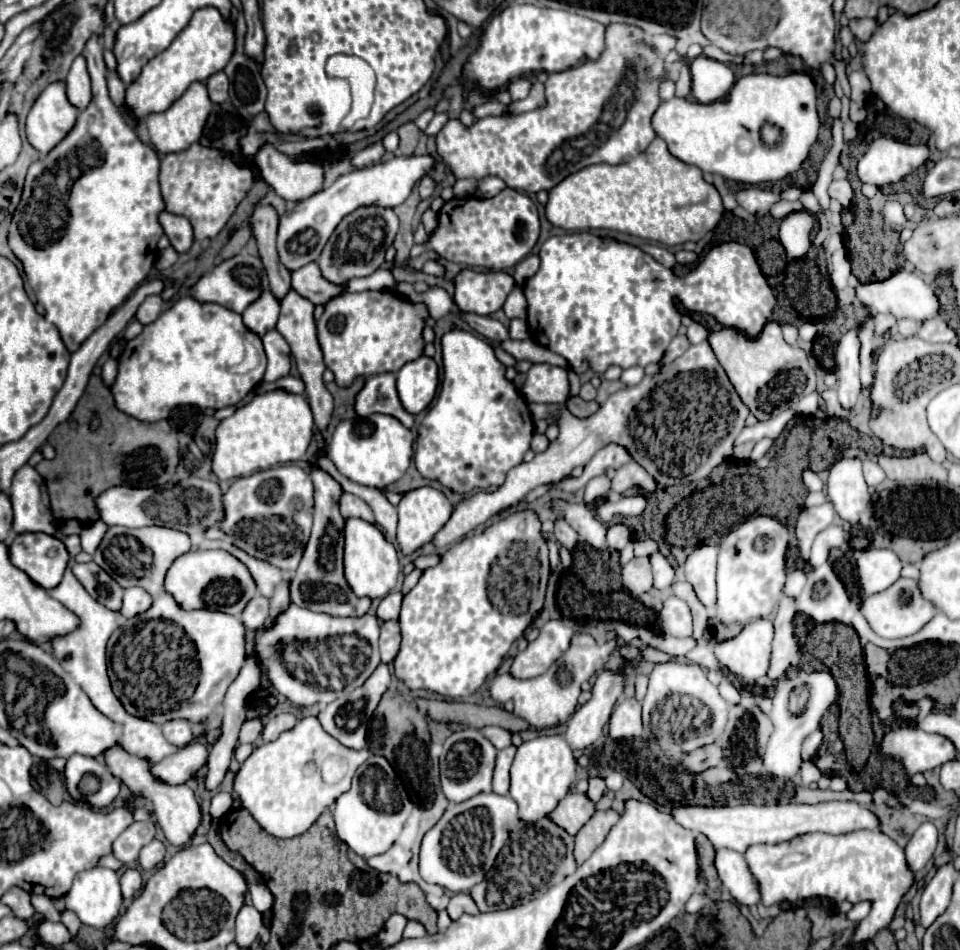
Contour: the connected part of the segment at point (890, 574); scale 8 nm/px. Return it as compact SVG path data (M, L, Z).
M876 547L854 551L852 555L856 559L860 585L866 595L874 595L888 589L900 577L902 561L890 549L884 549L884 561L880 561L880 549Z

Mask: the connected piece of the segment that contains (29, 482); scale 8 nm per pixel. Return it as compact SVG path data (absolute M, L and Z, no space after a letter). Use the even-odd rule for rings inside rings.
M24 465L16 471L8 497L14 509L14 533L42 531L52 535L56 531L44 479L34 467Z

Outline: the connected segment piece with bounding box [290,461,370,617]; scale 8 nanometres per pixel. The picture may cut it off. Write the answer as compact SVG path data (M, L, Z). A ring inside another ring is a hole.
M308 461L312 471L310 477L314 481L314 527L310 541L306 545L304 557L294 573L290 595L292 603L298 607L308 607L316 613L328 613L332 617L360 617L366 615L370 609L370 601L358 599L354 591L348 587L342 571L342 547L344 547L344 517L338 511L340 495L344 493L340 483L332 479L324 469L320 469L316 463Z

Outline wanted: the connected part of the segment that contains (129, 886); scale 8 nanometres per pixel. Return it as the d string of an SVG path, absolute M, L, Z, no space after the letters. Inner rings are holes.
M126 869L120 877L120 885L122 885L122 895L124 899L132 899L140 889L142 889L142 879L140 879L140 871L136 869Z

